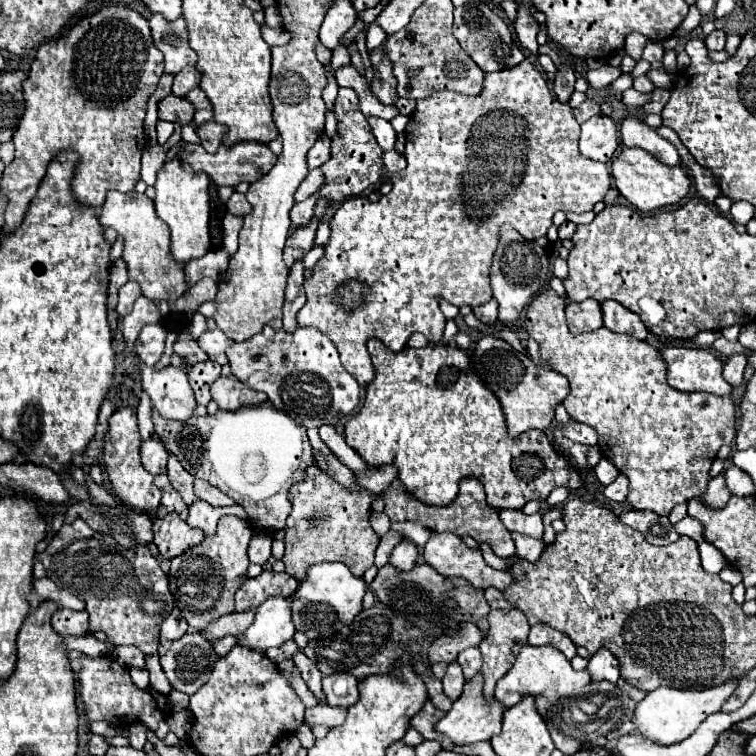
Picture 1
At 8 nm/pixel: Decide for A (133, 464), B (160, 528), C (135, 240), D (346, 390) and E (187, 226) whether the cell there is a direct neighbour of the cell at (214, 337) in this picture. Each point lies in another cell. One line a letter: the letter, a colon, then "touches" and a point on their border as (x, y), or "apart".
A: apart
B: apart
C: apart
D: touches (226, 351)
E: apart

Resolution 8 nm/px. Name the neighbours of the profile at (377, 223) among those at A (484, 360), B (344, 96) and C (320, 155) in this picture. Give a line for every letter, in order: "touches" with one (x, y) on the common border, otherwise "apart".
A: apart
B: touches (353, 196)
C: apart

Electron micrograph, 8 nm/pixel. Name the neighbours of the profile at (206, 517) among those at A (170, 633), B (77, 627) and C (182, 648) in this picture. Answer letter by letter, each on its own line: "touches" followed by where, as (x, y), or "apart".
A: apart
B: apart
C: apart

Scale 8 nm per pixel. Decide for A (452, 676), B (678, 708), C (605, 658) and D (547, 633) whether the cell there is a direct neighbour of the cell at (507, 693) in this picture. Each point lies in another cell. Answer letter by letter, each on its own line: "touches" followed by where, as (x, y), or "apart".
A: apart
B: touches (633, 716)
C: touches (600, 681)
D: touches (553, 647)

